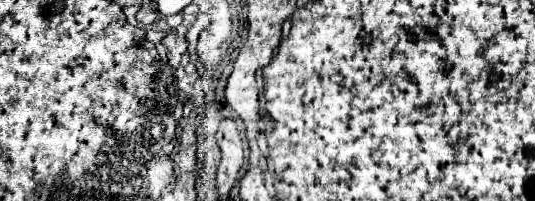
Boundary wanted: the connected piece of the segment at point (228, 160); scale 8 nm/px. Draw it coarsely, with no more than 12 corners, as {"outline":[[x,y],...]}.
{"outline":[[222,120],[216,132],[222,160],[218,184],[238,178],[244,146],[234,120]]}

